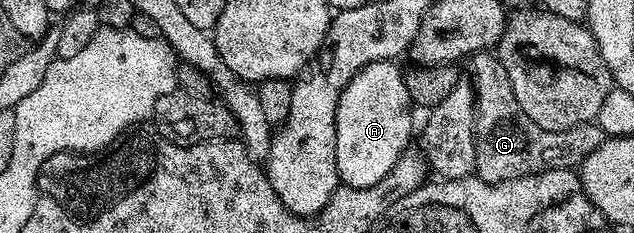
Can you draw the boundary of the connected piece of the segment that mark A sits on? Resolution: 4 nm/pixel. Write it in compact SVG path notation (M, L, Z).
M394 61L369 63L340 93L334 118L334 152L339 180L347 187L376 185L410 145L412 104L403 68L398 65Z

